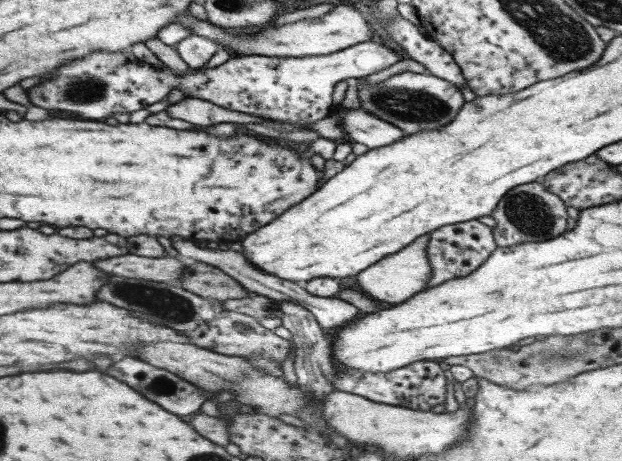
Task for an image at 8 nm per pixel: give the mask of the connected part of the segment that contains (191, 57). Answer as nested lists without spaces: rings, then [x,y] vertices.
[[[189,35],[175,45],[179,56],[191,69],[200,69],[211,60],[217,50],[223,48],[221,44],[207,40],[203,36]]]

